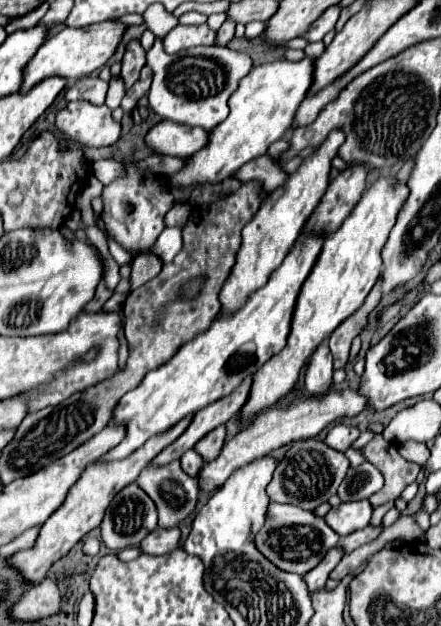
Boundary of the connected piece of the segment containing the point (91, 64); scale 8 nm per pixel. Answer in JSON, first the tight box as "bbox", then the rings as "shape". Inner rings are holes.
{"bbox":[21,21,127,93],"shape":[[[103,21],[103,23],[97,23],[97,25],[89,25],[85,29],[63,27],[61,31],[53,33],[41,45],[41,49],[35,53],[35,57],[29,61],[29,65],[25,69],[21,93],[27,93],[33,85],[37,85],[39,81],[43,81],[45,77],[59,75],[59,77],[65,77],[69,81],[75,81],[79,77],[85,77],[85,75],[101,69],[113,57],[113,53],[117,51],[125,29],[127,29],[125,23],[119,23],[119,21]]]}

